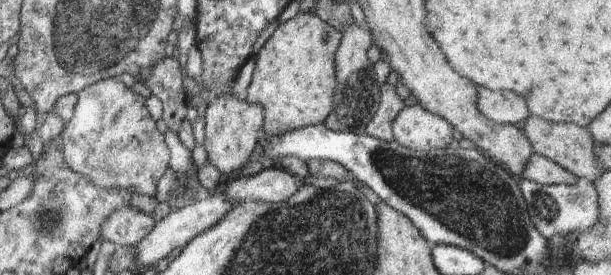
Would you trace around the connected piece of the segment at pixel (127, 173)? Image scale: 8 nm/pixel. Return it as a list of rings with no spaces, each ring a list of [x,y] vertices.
[[[115,77],[101,80],[78,93],[73,117],[66,122],[60,135],[63,160],[69,170],[85,176],[99,188],[123,188],[130,194],[155,197],[158,182],[168,169],[170,160],[169,148],[156,123],[147,110],[146,98],[132,92]]]

